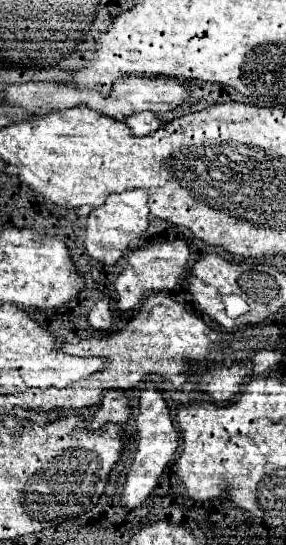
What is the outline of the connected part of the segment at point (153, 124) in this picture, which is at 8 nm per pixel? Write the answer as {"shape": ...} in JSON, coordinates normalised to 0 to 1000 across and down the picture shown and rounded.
{"shape":[[[486,206],[486,209],[458,209],[437,217],[437,228],[458,235],[465,250],[514,250],[528,242],[542,242],[556,235],[556,220],[535,206]]]}

